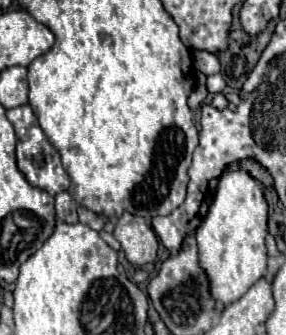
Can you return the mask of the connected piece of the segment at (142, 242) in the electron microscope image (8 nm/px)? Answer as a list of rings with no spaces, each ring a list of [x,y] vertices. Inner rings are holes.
[[[123,214],[115,226],[113,236],[121,244],[125,258],[133,266],[155,262],[159,242],[153,230],[141,218],[135,218],[133,214]]]

